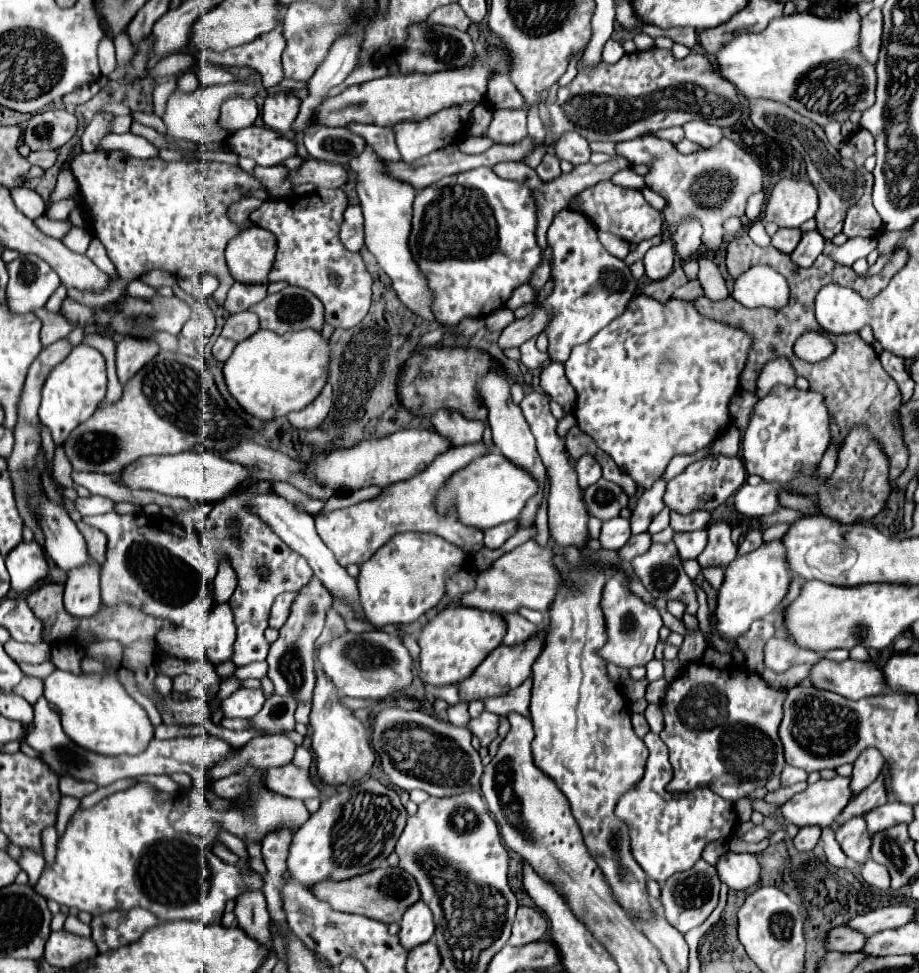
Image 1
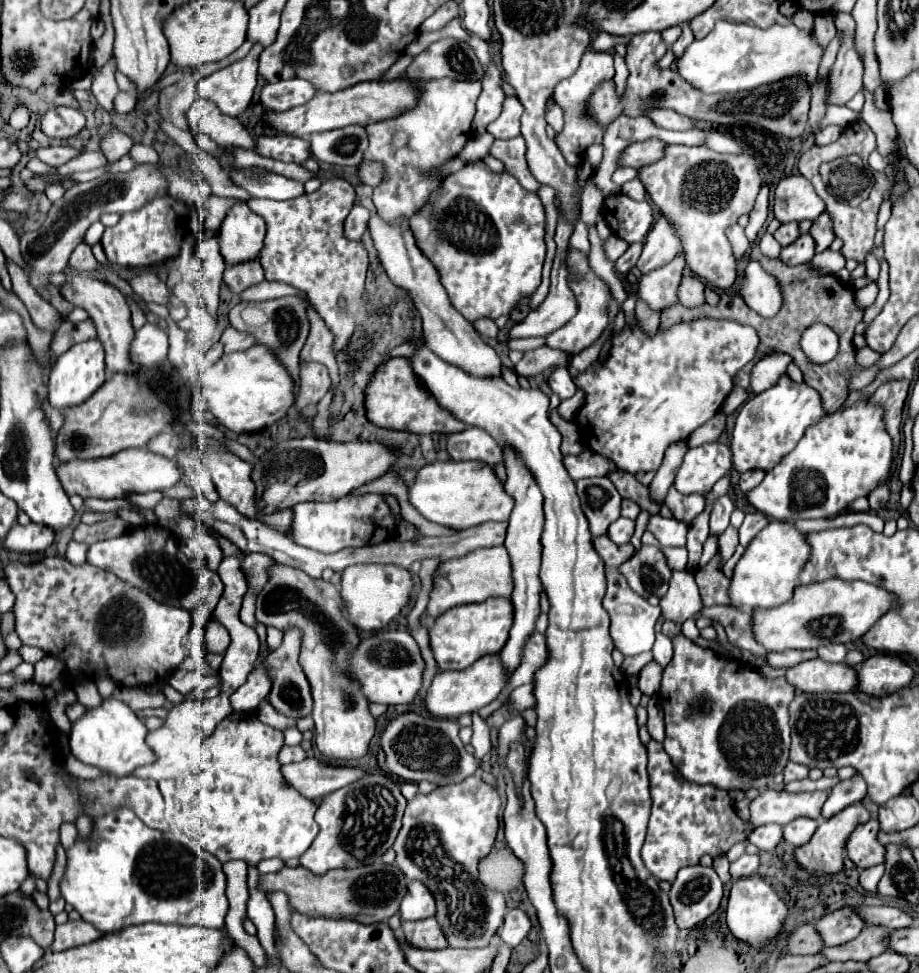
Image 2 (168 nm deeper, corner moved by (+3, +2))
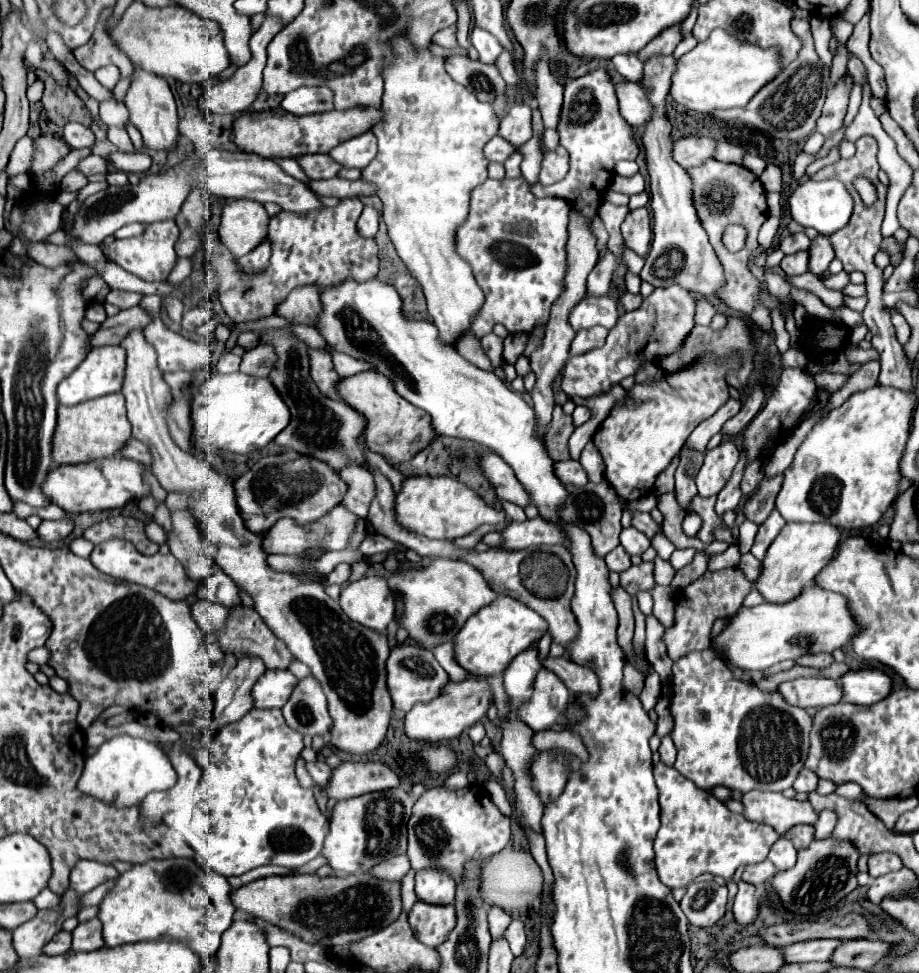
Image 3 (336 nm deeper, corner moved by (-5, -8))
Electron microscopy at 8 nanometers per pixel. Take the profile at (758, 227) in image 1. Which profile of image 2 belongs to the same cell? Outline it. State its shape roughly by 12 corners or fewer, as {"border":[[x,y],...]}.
{"border":[[762,232],[758,248],[768,258],[778,258],[782,246],[772,234]]}

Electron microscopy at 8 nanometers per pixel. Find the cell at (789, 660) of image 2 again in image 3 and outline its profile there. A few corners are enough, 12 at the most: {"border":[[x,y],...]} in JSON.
{"border":[[806,654],[796,666],[828,668],[834,662],[832,654]]}

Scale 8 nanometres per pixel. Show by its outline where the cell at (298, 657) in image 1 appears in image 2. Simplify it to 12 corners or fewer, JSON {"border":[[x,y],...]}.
{"border":[[300,632],[264,660],[270,704],[284,716],[312,714],[310,684],[298,664]]}

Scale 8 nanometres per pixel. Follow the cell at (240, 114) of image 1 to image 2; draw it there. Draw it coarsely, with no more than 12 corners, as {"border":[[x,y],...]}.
{"border":[[262,44],[198,82],[198,96],[228,116],[244,112],[258,84]]}

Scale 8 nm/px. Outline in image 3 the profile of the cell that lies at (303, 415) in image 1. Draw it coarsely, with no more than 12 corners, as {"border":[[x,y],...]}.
{"border":[[310,350],[310,374],[324,396],[338,400],[340,376],[326,350]]}

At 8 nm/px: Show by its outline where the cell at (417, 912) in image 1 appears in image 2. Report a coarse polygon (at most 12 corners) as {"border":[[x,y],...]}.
{"border":[[418,880],[408,882],[400,904],[402,920],[436,914],[432,892]]}

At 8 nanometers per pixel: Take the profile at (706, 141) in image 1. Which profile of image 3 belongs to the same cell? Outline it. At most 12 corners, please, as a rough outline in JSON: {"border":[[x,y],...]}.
{"border":[[616,84],[620,114],[644,128],[652,104],[640,84]]}

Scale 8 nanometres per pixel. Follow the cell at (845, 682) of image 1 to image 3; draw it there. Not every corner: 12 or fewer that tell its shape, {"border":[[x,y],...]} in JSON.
{"border":[[796,678],[778,686],[788,704],[824,708],[842,700],[836,680]]}

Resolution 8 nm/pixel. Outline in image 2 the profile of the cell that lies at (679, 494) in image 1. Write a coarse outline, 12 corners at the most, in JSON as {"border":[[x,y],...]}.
{"border":[[722,442],[690,448],[674,486],[706,494],[730,470]]}

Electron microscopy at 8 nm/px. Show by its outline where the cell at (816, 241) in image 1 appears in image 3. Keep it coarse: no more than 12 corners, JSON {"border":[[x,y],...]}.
{"border":[[808,252],[784,256],[786,276],[808,272]]}

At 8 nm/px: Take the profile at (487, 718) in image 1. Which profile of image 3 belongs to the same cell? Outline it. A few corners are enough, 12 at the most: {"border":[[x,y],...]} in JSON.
{"border":[[546,668],[518,718],[534,732],[562,716],[570,700],[564,682]]}

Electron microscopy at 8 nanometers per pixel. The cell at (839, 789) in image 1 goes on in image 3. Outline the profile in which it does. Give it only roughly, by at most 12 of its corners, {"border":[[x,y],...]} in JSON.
{"border":[[746,792],[744,818],[784,836],[796,824],[816,824],[808,800],[780,792]]}

